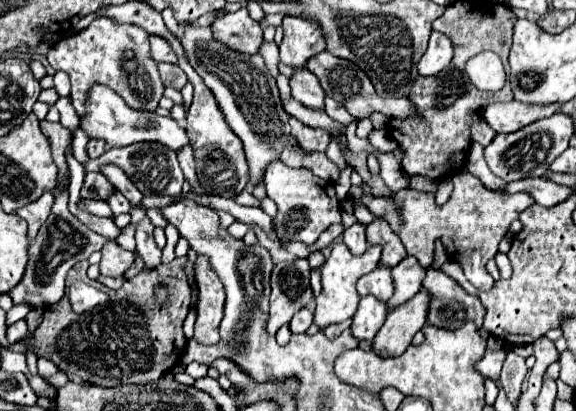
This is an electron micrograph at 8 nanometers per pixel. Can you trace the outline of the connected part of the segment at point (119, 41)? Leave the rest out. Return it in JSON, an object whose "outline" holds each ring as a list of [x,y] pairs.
{"outline":[[[109,17],[95,19],[87,29],[69,35],[51,45],[47,59],[55,71],[65,71],[71,77],[71,101],[79,115],[85,113],[83,103],[93,83],[103,83],[121,95],[129,107],[155,111],[163,95],[163,83],[157,73],[157,63],[149,55],[149,33],[139,25],[119,25]]]}

